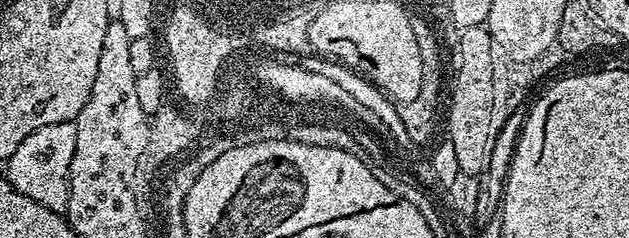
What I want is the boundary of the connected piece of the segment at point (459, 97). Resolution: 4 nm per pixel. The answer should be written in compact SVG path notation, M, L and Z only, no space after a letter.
M478 25L477 27L469 27L468 29L462 30L458 36L459 42L455 45L455 82L451 85L451 106L449 106L448 109L446 106L445 109L445 117L447 113L447 133L445 133L445 137L446 140L453 143L453 152L457 154L457 167L459 168L459 172L468 173L474 177L479 177L480 175L483 175L483 172L485 172L487 168L490 167L491 160L495 157L495 148L501 144L501 138L495 134L495 121L491 121L491 119L495 119L495 115L491 113L491 109L493 109L493 99L495 99L495 87L503 87L503 69L499 69L501 65L499 65L499 61L495 61L496 51L493 49L490 32L486 27L482 25Z

